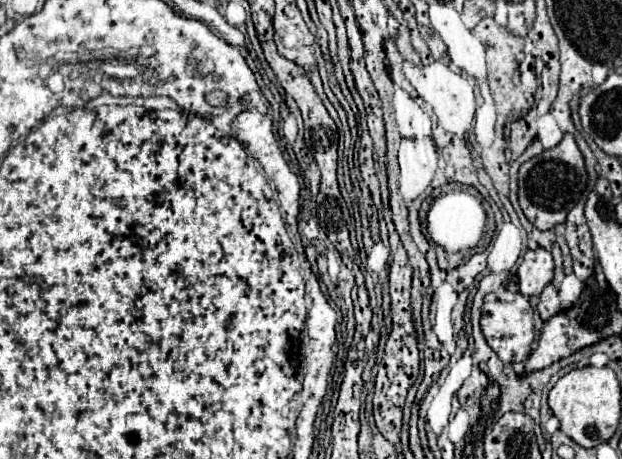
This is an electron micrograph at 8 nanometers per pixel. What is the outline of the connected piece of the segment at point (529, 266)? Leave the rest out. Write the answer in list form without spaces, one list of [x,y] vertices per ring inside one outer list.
[[[527,250],[517,270],[519,290],[523,296],[539,296],[553,278],[553,258],[547,250]]]

